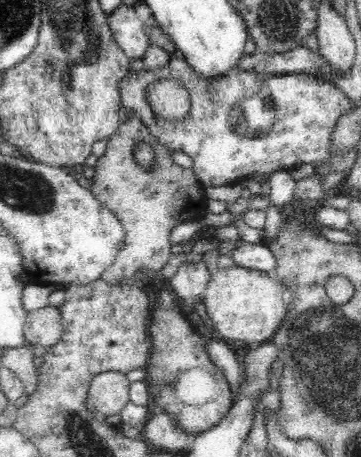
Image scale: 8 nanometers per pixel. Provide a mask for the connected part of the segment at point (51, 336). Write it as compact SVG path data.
M47 306L28 313L23 329L23 339L29 345L40 345L48 348L59 341L62 332L62 317L59 307Z

